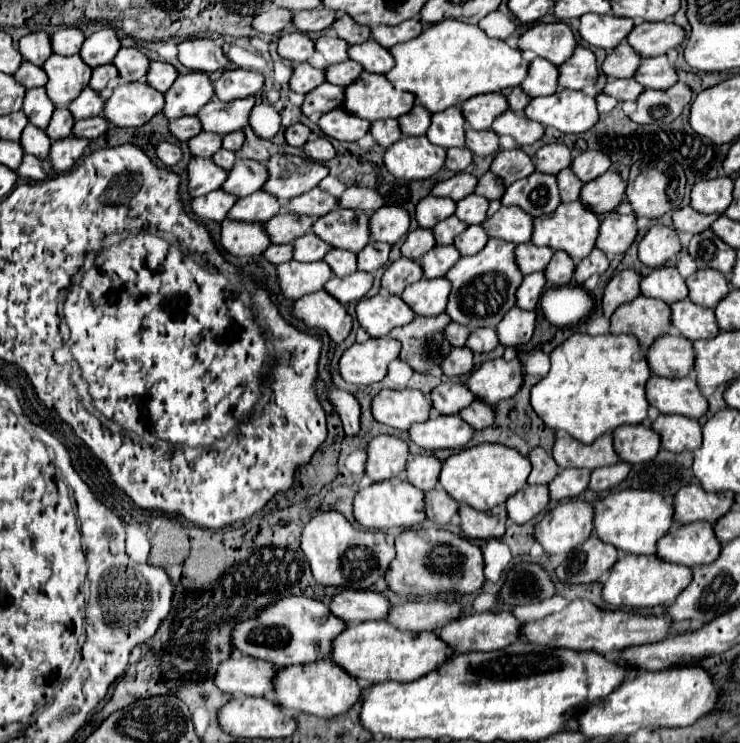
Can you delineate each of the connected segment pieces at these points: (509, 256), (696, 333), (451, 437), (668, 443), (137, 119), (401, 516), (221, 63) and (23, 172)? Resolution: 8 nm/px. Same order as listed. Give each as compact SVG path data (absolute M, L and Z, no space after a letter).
M490 238L482 252L474 256L462 256L446 272L446 280L450 280L452 284L446 306L446 314L452 322L468 326L470 330L496 328L504 314L516 304L516 290L522 284L522 276L514 260L514 244Z
M690 300L674 302L670 304L670 310L670 324L690 342L700 338L712 338L720 332L714 320L714 310L702 308Z
M436 416L422 424L412 424L410 440L424 450L462 448L474 436L474 430L458 416Z
M660 414L650 428L660 434L662 448L668 452L686 452L700 448L702 440L702 428L696 420L686 416L674 416L674 414Z
M126 82L112 90L102 116L116 128L138 128L158 114L162 106L162 92L156 92L148 84Z
M390 478L384 482L376 482L364 490L358 490L354 496L354 520L368 530L384 530L384 528L410 528L414 524L422 524L426 520L424 512L424 492L414 488L404 478Z
M194 38L180 42L178 60L188 70L204 72L204 74L212 74L228 66L228 58L222 54L220 44L210 38Z
M26 154L22 158L20 168L16 168L16 174L20 178L28 178L28 180L34 180L34 182L42 182L42 180L46 180L50 176L50 170L52 168L50 168L50 164L46 160L38 160L38 158Z

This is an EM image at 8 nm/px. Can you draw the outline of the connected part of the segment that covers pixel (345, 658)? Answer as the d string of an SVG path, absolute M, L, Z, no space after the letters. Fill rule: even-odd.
M366 620L364 624L354 624L344 628L344 632L340 632L334 642L332 642L332 652L330 658L344 668L344 672L348 672L352 678L358 680L362 689L369 688L372 684L380 682L412 682L418 680L420 676L428 674L430 670L434 670L438 664L442 664L444 660L448 660L452 654L448 650L448 646L436 636L436 632L404 632L394 628L392 624L388 624L386 620Z

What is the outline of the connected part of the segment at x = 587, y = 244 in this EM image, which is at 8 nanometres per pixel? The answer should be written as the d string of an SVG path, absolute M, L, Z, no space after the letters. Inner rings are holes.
M578 200L576 202L568 202L568 204L562 202L552 214L534 218L532 244L548 246L552 250L564 250L574 262L580 262L582 258L586 258L592 252L594 242L598 238L598 226L600 226L598 216L594 212L590 212L588 208L584 208Z

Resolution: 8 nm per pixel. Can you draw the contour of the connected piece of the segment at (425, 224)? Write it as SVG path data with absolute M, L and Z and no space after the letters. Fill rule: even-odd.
M426 196L418 202L416 206L416 220L420 228L434 228L440 220L452 216L456 210L456 202L450 198L436 198L436 196Z

